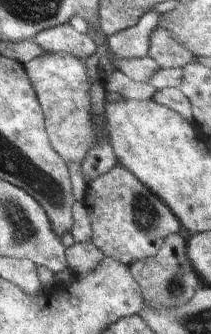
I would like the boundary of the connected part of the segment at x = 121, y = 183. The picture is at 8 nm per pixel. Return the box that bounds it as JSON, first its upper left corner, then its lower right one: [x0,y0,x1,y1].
[83,165,182,267]

